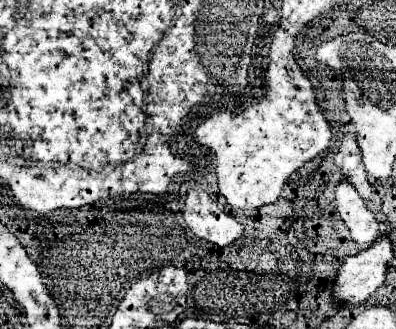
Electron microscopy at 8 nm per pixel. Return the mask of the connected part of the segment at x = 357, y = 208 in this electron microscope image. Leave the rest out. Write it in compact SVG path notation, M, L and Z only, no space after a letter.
M342 180L338 184L336 204L338 204L338 214L342 216L352 234L352 240L358 242L362 248L368 248L380 234L378 222L350 182Z

